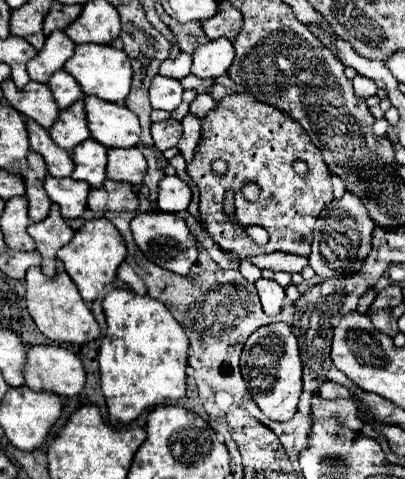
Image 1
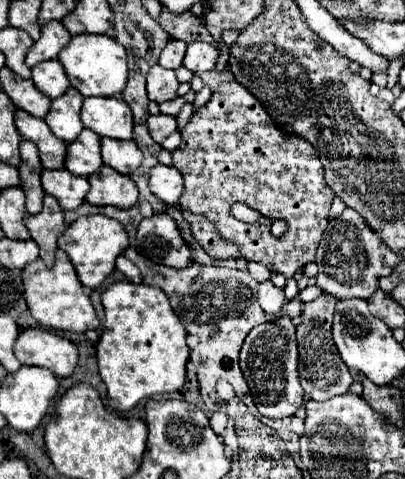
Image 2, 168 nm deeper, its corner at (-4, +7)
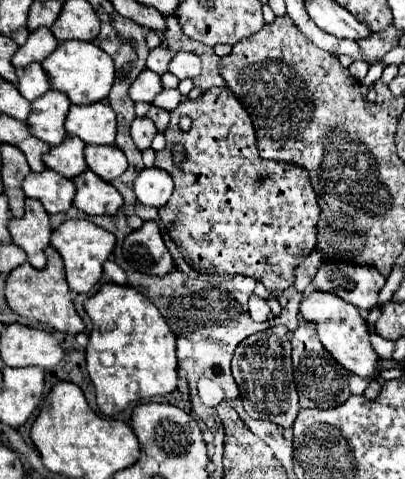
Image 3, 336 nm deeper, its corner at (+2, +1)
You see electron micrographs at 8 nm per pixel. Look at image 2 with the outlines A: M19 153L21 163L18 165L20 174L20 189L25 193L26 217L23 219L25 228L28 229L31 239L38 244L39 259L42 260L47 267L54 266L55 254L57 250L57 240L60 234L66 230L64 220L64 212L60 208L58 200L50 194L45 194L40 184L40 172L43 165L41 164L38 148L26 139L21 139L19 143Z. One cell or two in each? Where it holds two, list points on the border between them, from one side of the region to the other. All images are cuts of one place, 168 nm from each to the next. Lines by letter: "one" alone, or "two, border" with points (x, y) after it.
A: two, border (45, 194), (39, 211), (27, 214)

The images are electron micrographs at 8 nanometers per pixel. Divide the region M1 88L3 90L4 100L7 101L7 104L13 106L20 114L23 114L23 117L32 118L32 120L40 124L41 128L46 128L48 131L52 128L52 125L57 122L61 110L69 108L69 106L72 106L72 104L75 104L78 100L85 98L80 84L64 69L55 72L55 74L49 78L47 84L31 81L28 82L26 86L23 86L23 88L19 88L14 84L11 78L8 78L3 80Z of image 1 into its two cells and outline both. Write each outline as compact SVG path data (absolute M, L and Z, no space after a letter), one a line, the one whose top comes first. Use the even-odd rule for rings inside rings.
M64 69L55 72L49 78L47 85L52 91L52 96L54 96L54 101L56 101L60 111L85 98L80 84Z
M11 78L1 84L4 100L25 118L32 118L41 128L50 130L57 122L60 110L47 84L31 81L19 88Z

